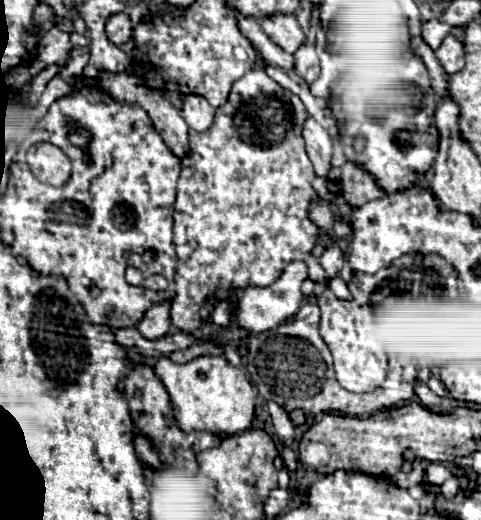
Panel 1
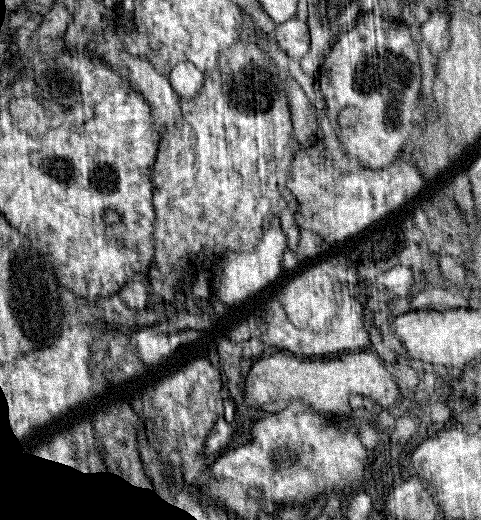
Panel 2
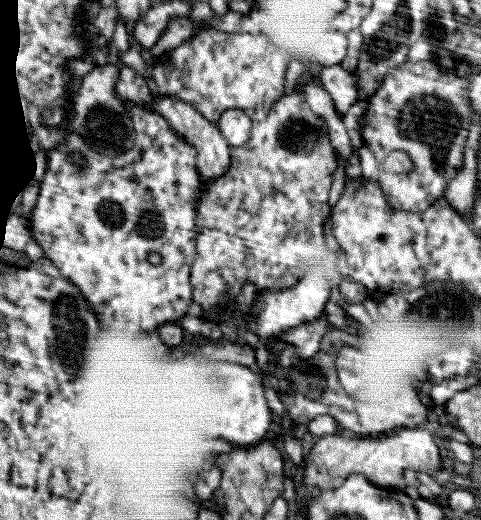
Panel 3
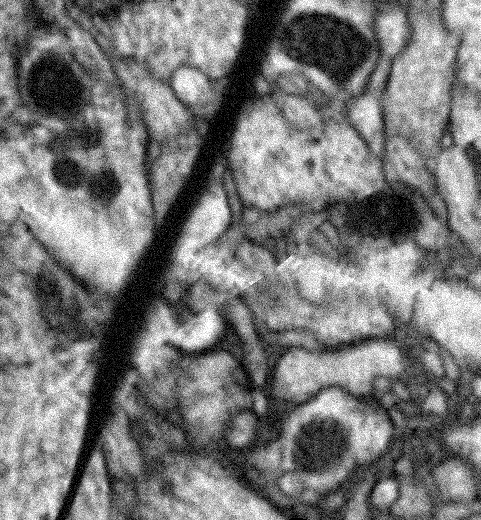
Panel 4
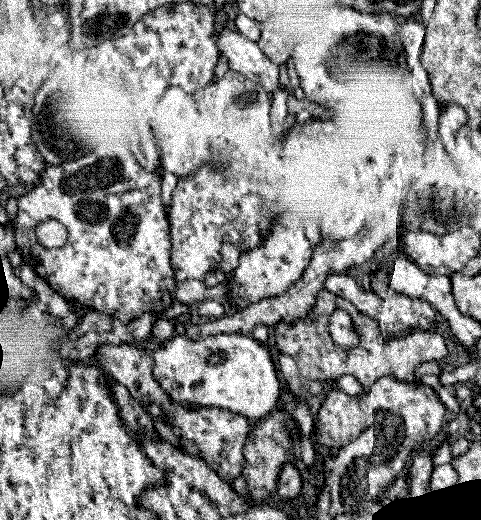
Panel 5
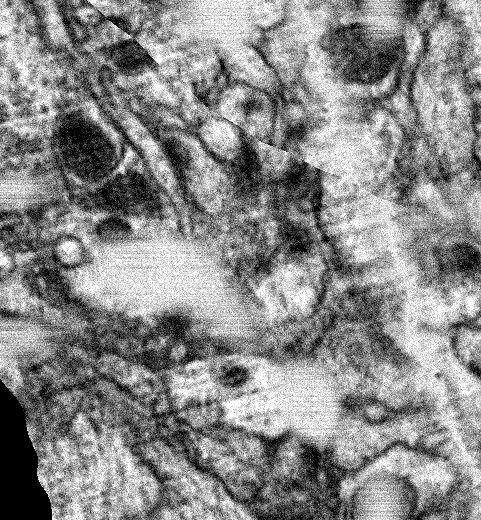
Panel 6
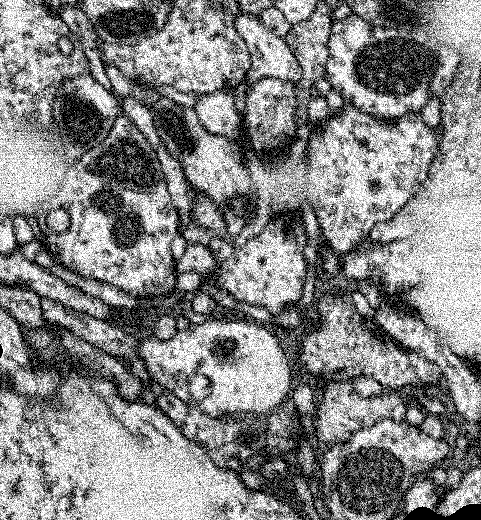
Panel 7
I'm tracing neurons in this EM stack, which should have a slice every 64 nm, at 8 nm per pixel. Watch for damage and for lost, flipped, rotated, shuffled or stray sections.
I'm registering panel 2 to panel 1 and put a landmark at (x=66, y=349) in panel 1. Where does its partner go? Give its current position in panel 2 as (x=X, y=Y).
(x=44, y=311)

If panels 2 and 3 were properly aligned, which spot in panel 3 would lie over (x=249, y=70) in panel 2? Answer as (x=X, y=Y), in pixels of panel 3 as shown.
(x=295, y=113)

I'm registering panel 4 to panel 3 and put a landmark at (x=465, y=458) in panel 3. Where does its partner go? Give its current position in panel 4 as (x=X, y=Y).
(x=435, y=365)

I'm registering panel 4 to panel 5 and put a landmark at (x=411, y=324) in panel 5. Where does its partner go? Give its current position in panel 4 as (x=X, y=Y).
(x=368, y=334)

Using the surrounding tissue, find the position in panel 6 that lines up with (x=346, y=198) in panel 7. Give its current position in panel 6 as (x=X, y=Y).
(x=356, y=224)

